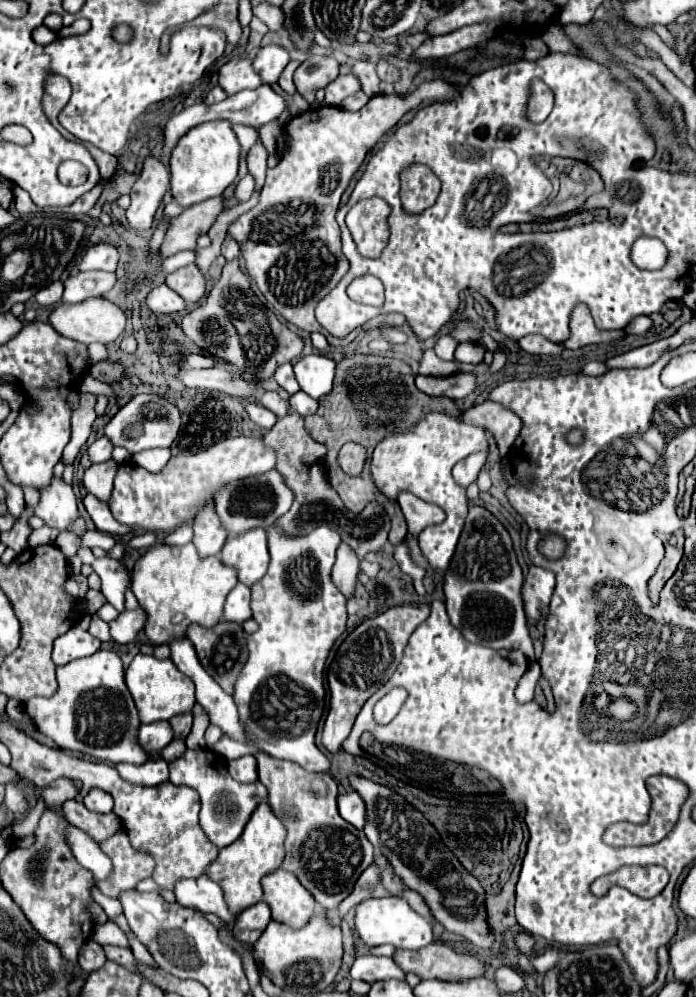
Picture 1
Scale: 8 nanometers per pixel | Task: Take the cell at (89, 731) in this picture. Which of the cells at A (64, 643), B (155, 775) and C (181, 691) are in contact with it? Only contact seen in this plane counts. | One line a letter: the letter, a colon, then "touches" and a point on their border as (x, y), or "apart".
A: touches (79, 658)
B: touches (136, 764)
C: touches (132, 698)

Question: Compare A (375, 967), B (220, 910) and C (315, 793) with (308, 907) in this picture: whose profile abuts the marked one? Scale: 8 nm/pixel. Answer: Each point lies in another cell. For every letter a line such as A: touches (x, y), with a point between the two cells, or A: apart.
A: apart
B: apart
C: touches (301, 884)

